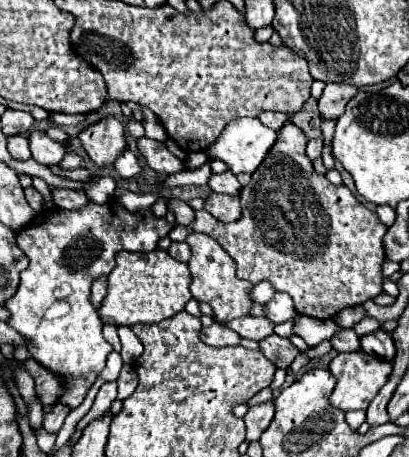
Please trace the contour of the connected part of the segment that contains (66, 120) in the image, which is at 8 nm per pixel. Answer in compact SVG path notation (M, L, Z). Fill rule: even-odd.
M49 113L49 117L56 124L61 126L73 126L82 122L85 119L85 116L82 114L77 115L67 115L62 113Z

